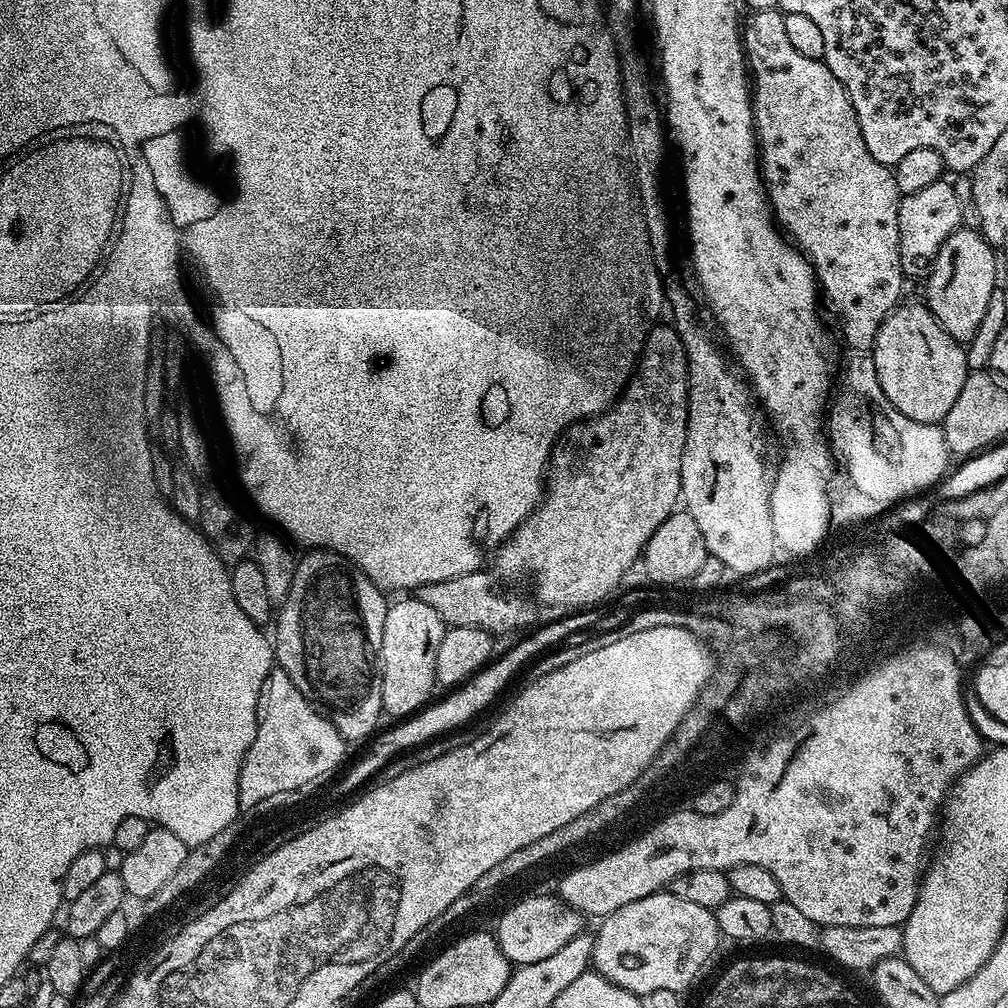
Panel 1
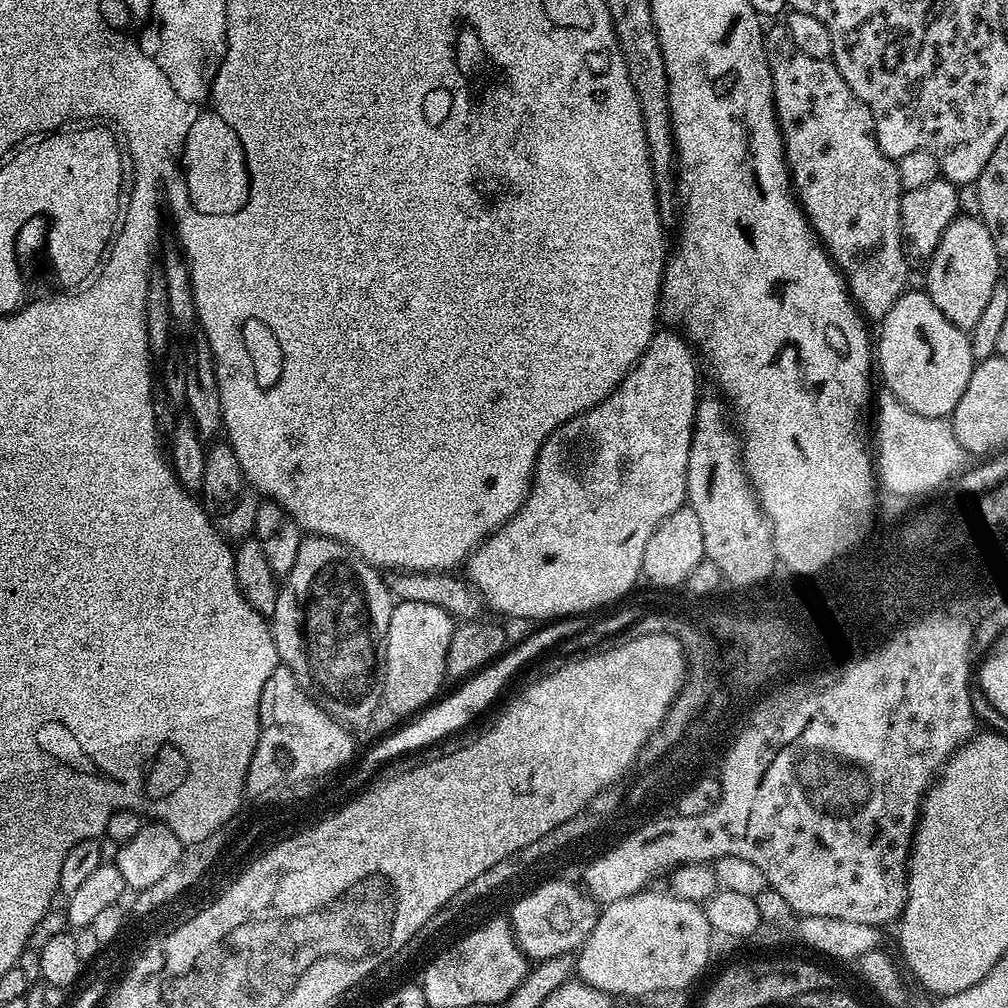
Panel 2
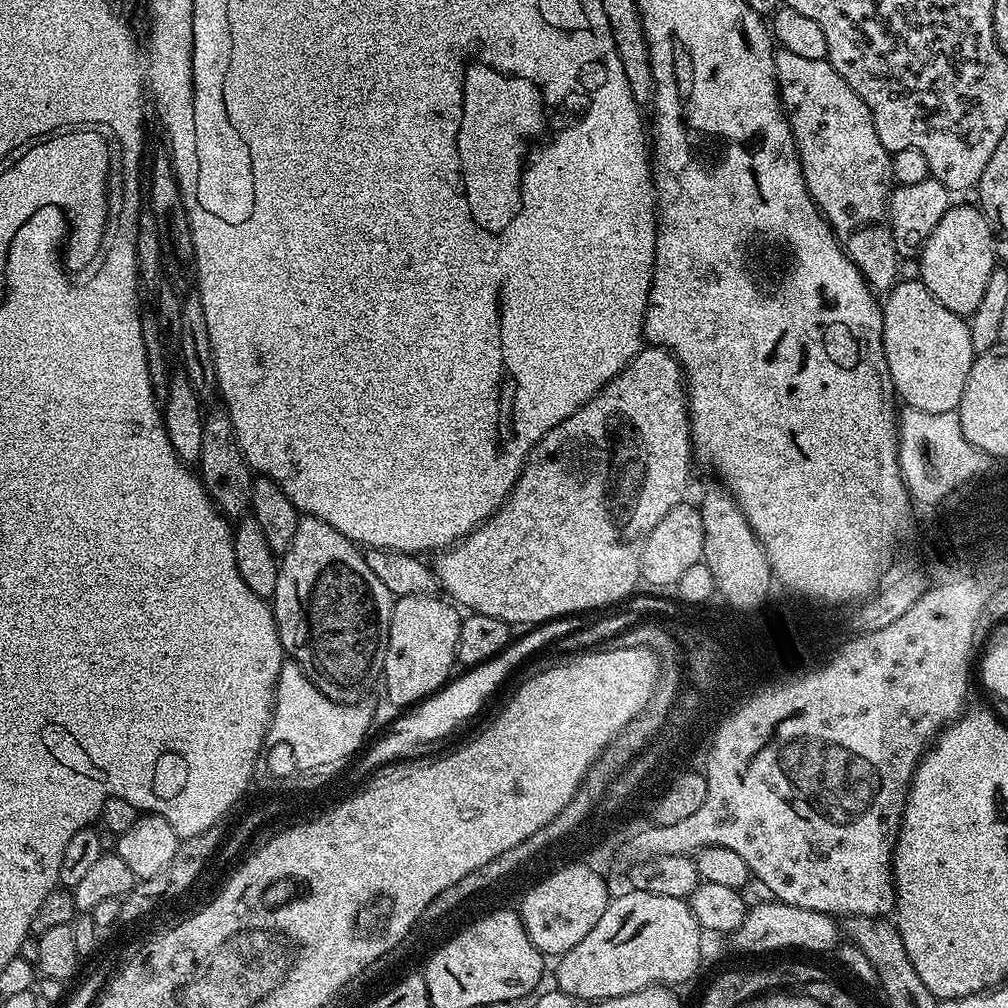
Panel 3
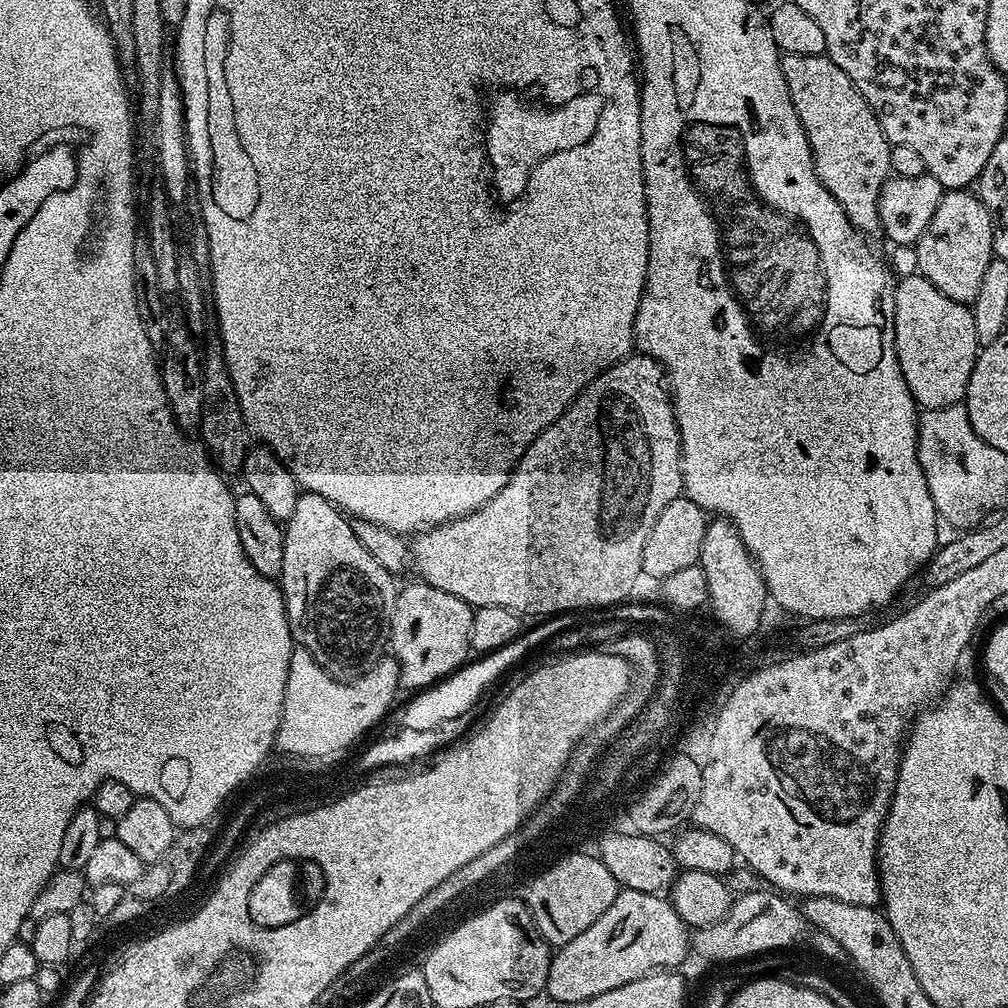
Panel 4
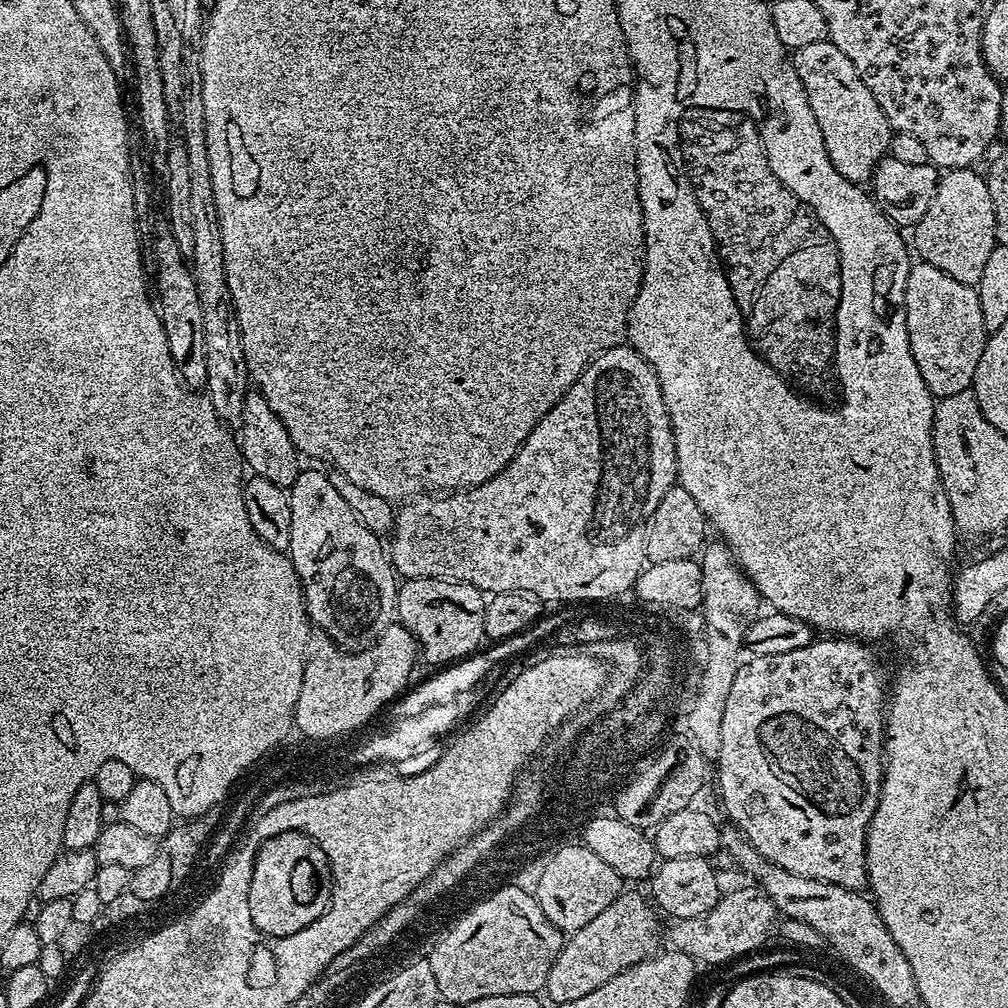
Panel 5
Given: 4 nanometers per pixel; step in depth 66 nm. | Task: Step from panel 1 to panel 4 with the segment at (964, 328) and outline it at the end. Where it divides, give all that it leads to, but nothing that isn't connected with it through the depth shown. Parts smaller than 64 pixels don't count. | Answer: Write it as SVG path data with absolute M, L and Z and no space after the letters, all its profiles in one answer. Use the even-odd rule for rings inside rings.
M948 190L938 202L938 210L934 210L934 218L930 226L920 235L914 245L916 264L919 275L925 276L931 284L938 286L946 298L954 298L954 302L971 305L978 294L978 285L982 282L982 274L986 266L990 266L992 255L992 219L979 195L968 190Z

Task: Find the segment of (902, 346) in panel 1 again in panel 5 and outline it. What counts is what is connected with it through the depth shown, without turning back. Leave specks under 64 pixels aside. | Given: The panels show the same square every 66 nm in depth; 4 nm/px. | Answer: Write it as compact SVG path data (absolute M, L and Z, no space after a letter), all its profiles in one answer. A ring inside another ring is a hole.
M909 267L898 286L896 309L908 341L909 354L929 393L943 398L969 391L986 333L974 314L967 291L950 282L942 282L942 278L932 273Z

